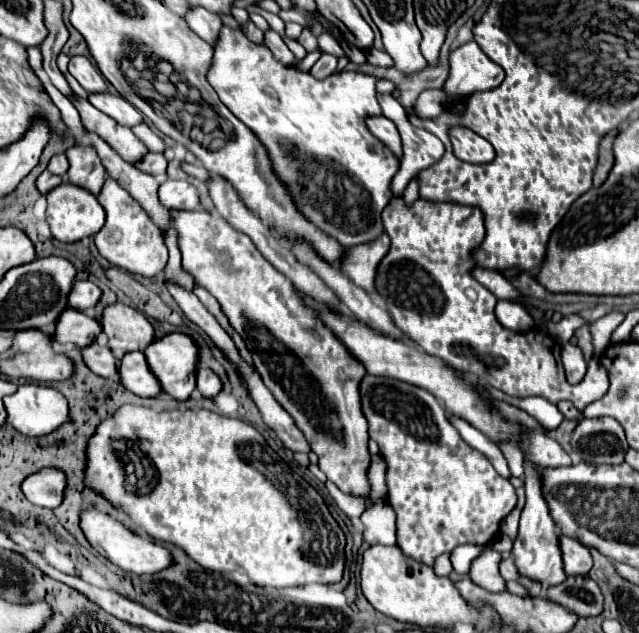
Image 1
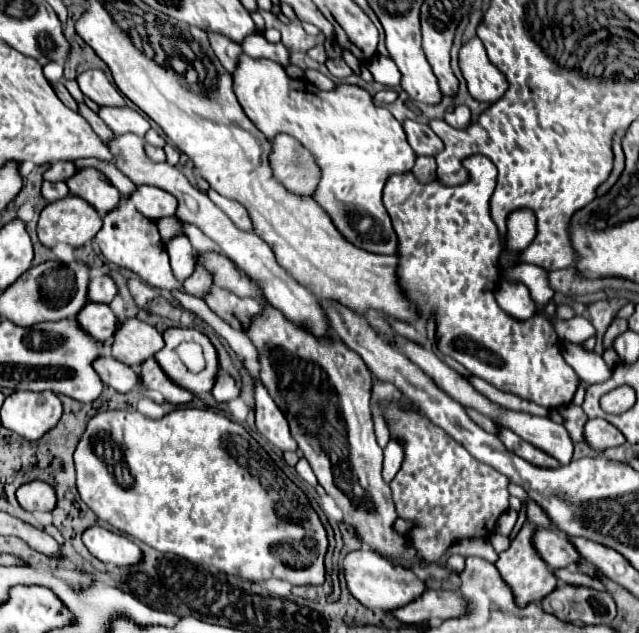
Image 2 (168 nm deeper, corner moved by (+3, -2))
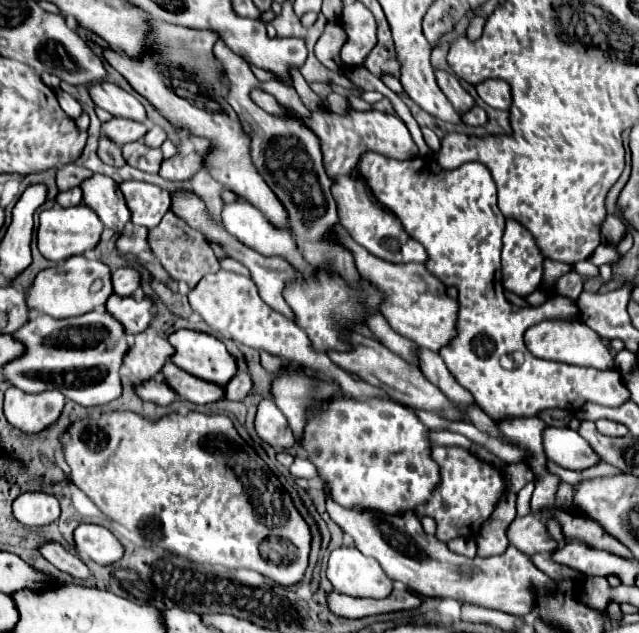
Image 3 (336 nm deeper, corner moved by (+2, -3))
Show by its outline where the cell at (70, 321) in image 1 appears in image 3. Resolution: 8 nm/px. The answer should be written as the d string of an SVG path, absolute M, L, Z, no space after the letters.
M111 295L105 307L111 311L111 315L115 315L115 319L119 319L119 323L123 323L123 327L127 327L127 331L131 331L131 335L145 331L155 317L155 303L147 295L141 301L133 297Z

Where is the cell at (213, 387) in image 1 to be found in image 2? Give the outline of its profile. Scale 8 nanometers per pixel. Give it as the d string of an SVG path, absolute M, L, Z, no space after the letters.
M218 372L214 386L212 386L212 396L216 402L230 402L240 394L236 382L230 378L230 374L226 372Z

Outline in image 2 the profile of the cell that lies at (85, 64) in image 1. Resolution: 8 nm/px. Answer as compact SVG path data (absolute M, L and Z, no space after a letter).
M84 70L76 78L84 96L94 100L98 106L124 106L124 96L120 90L106 78L102 70Z

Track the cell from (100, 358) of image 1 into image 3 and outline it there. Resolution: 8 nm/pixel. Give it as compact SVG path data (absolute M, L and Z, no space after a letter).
M159 375L159 379L151 379L151 383L141 383L135 389L143 401L151 401L157 405L169 405L177 401L177 393L167 385L163 375Z

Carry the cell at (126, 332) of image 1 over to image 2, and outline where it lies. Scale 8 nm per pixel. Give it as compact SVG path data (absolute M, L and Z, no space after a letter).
M124 318L118 322L118 328L114 332L114 342L112 342L112 356L120 362L124 362L126 366L138 366L142 364L146 358L152 358L160 348L164 346L162 334L152 328L150 324L138 320L138 318Z

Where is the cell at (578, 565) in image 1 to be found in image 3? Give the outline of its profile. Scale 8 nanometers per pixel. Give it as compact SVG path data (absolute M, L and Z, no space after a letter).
M535 515L515 517L507 527L507 537L511 545L515 545L519 551L523 551L529 557L535 553L549 555L549 551L555 551L557 547L551 535L547 535L545 523Z

